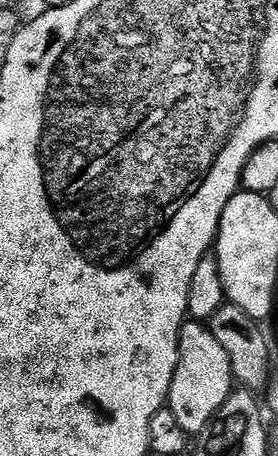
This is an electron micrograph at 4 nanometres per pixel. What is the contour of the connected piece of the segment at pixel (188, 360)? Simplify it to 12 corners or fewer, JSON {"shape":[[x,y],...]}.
{"shape":[[204,322],[179,332],[167,405],[202,434],[233,391],[225,347]]}

